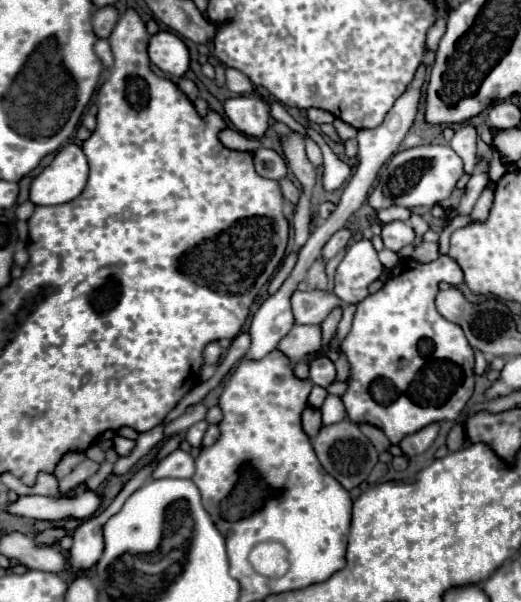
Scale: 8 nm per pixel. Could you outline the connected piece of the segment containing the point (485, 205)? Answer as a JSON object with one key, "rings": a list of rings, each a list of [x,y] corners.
{"rings":[[[486,189],[486,191],[480,195],[480,199],[476,201],[470,217],[472,217],[474,221],[484,221],[484,219],[488,217],[488,213],[490,213],[492,201],[494,201],[494,191],[492,191],[492,189]]]}

